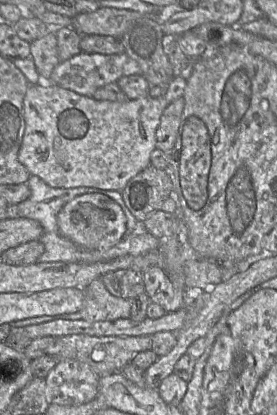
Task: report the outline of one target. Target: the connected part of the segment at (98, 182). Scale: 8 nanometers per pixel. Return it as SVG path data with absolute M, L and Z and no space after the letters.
M177 74L162 96L146 95L135 100L112 102L96 100L47 82L29 85L23 101L25 130L18 160L30 175L39 177L53 188L95 187L122 192L130 179L150 165L161 116L171 102L183 97L185 87L186 78Z

